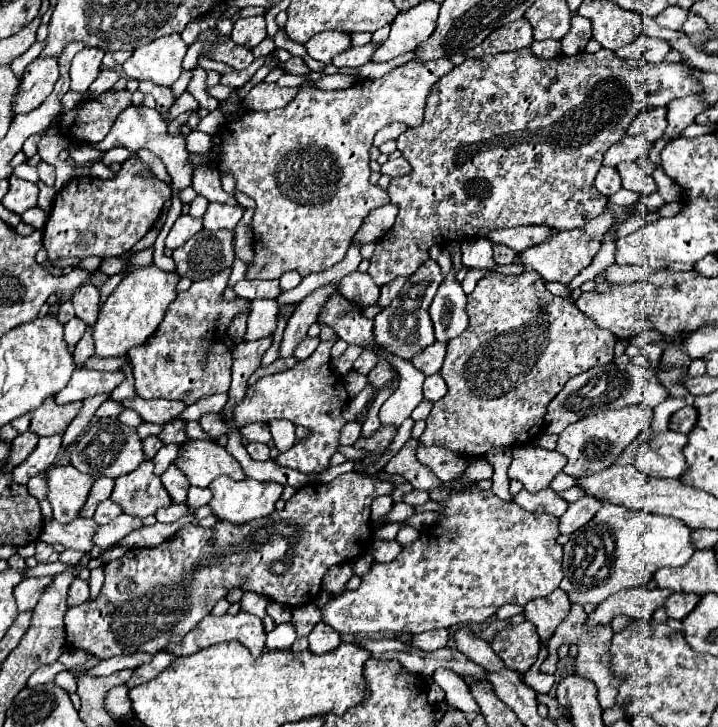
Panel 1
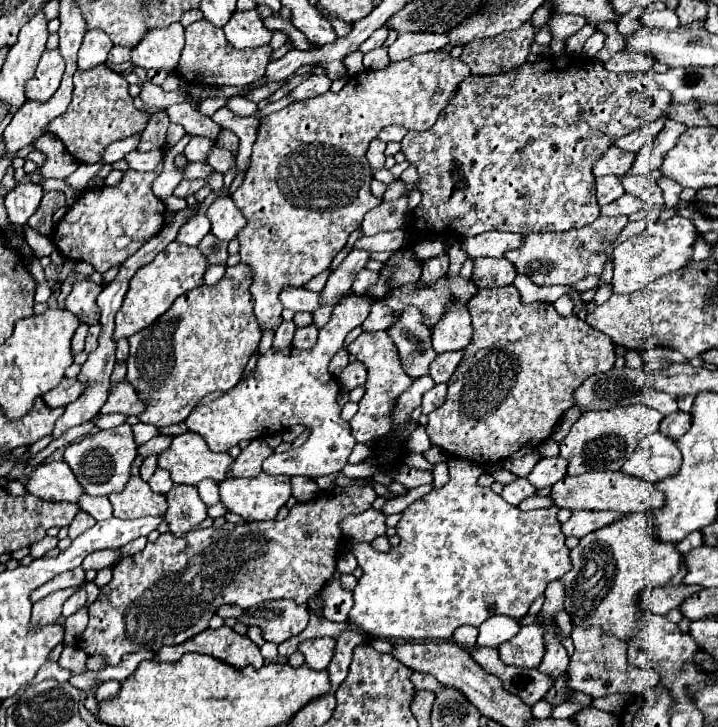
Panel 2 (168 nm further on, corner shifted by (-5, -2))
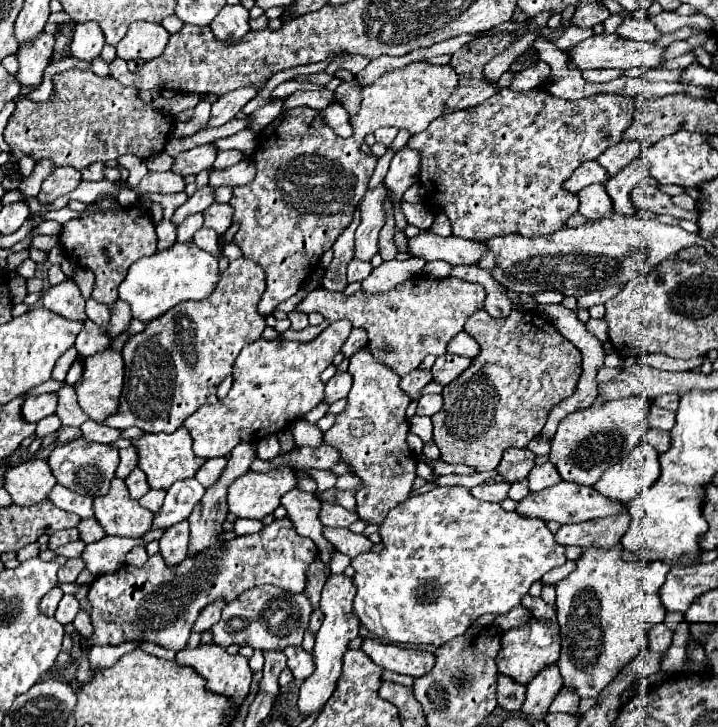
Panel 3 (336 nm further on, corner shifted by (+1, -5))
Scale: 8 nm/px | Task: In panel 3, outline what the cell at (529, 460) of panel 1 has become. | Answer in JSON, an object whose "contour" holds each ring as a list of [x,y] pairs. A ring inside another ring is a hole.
{"contour":[[[550,461],[544,463],[544,465],[536,465],[528,475],[530,491],[542,491],[542,489],[552,487],[552,485],[556,485],[560,481],[562,481],[562,477],[558,475],[558,469]]]}

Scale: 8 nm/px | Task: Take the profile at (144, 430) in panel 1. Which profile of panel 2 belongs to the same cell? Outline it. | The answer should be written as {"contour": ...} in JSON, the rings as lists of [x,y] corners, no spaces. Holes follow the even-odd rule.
{"contour":[[[136,457],[132,462],[130,478],[120,494],[110,494],[110,502],[114,506],[114,516],[120,520],[134,520],[142,516],[162,516],[168,508],[166,496],[160,496],[148,488],[146,482],[140,480],[138,468],[143,458]]]}

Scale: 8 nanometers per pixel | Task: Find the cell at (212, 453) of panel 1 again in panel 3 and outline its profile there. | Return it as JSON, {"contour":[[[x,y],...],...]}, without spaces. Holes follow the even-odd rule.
{"contour":[[[180,427],[174,433],[146,433],[140,439],[132,439],[132,445],[138,449],[140,469],[146,473],[148,485],[152,489],[168,489],[172,483],[180,479],[190,479],[206,463],[204,459],[198,459],[194,455],[190,433],[184,427]]]}

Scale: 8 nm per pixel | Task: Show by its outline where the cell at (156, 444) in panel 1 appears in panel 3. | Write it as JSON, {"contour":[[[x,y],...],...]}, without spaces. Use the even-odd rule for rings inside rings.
{"contour":[[[136,467],[128,477],[126,477],[126,485],[128,485],[128,491],[132,495],[132,499],[140,499],[142,495],[146,495],[146,491],[150,489],[148,481],[146,481],[146,475],[142,473],[140,467]]]}

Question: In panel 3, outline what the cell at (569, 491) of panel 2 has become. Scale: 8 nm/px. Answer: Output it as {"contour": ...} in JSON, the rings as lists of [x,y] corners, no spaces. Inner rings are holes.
{"contour":[[[560,481],[556,487],[546,487],[538,493],[530,493],[528,497],[524,497],[518,503],[518,513],[526,515],[526,517],[540,517],[544,521],[558,521],[558,523],[582,523],[582,521],[590,521],[590,519],[598,519],[598,517],[608,517],[608,515],[616,515],[618,511],[626,511],[628,505],[624,503],[614,503],[612,499],[606,499],[602,493],[598,493],[594,487],[586,487],[586,485],[576,485],[570,481]]]}

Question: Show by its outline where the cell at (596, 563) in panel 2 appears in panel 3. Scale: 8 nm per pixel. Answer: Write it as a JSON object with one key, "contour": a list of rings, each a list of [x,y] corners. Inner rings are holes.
{"contour":[[[620,543],[610,547],[610,551],[590,547],[576,561],[576,571],[556,585],[556,613],[562,641],[558,667],[564,685],[576,687],[582,699],[598,697],[618,671],[648,645],[650,629],[665,619],[666,609],[658,599],[658,589],[664,585],[670,565],[662,561],[624,561],[620,555]]]}

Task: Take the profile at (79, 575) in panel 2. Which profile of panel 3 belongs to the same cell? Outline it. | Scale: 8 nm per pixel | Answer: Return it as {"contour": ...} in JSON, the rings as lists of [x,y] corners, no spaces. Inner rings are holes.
{"contour":[[[78,557],[78,559],[70,559],[60,571],[58,571],[58,583],[66,583],[66,581],[76,581],[78,573],[84,569],[84,561]]]}

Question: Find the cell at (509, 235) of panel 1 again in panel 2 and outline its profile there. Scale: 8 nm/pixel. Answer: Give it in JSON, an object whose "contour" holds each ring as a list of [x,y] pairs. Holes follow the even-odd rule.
{"contour":[[[484,232],[478,236],[464,238],[460,242],[460,248],[466,252],[468,258],[480,258],[480,256],[490,256],[490,258],[502,258],[504,252],[518,248],[522,236],[516,234],[506,234],[506,232]]]}

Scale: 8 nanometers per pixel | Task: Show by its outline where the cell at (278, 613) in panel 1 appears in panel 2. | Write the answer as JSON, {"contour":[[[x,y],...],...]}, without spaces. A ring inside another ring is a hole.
{"contour":[[[280,598],[280,600],[266,600],[256,608],[248,608],[236,620],[244,626],[258,626],[266,642],[280,644],[304,632],[310,614],[306,604],[296,604],[294,600]]]}

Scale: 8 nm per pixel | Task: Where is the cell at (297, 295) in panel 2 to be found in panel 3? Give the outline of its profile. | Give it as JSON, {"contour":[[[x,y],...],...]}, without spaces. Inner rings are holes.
{"contour":[[[420,277],[420,281],[408,279],[406,283],[394,287],[390,293],[380,295],[366,295],[358,291],[346,297],[340,291],[328,291],[320,287],[310,291],[296,305],[296,311],[316,311],[330,321],[342,317],[350,319],[354,327],[362,327],[368,331],[368,343],[374,357],[392,367],[398,375],[406,375],[416,369],[428,353],[446,353],[446,343],[458,331],[462,331],[466,319],[484,305],[484,297],[484,287],[478,283],[468,283],[458,277]]]}

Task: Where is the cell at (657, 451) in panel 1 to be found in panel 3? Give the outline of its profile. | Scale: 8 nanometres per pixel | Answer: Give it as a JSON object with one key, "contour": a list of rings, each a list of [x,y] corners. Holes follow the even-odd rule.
{"contour":[[[640,443],[626,459],[610,467],[594,487],[612,501],[628,503],[660,477],[658,455],[654,447]]]}

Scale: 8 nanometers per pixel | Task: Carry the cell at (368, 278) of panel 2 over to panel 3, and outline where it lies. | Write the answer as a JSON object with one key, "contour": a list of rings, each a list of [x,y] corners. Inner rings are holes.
{"contour":[[[352,259],[348,263],[348,283],[354,283],[354,281],[364,281],[372,271],[372,265],[368,261],[358,261],[358,259]]]}

